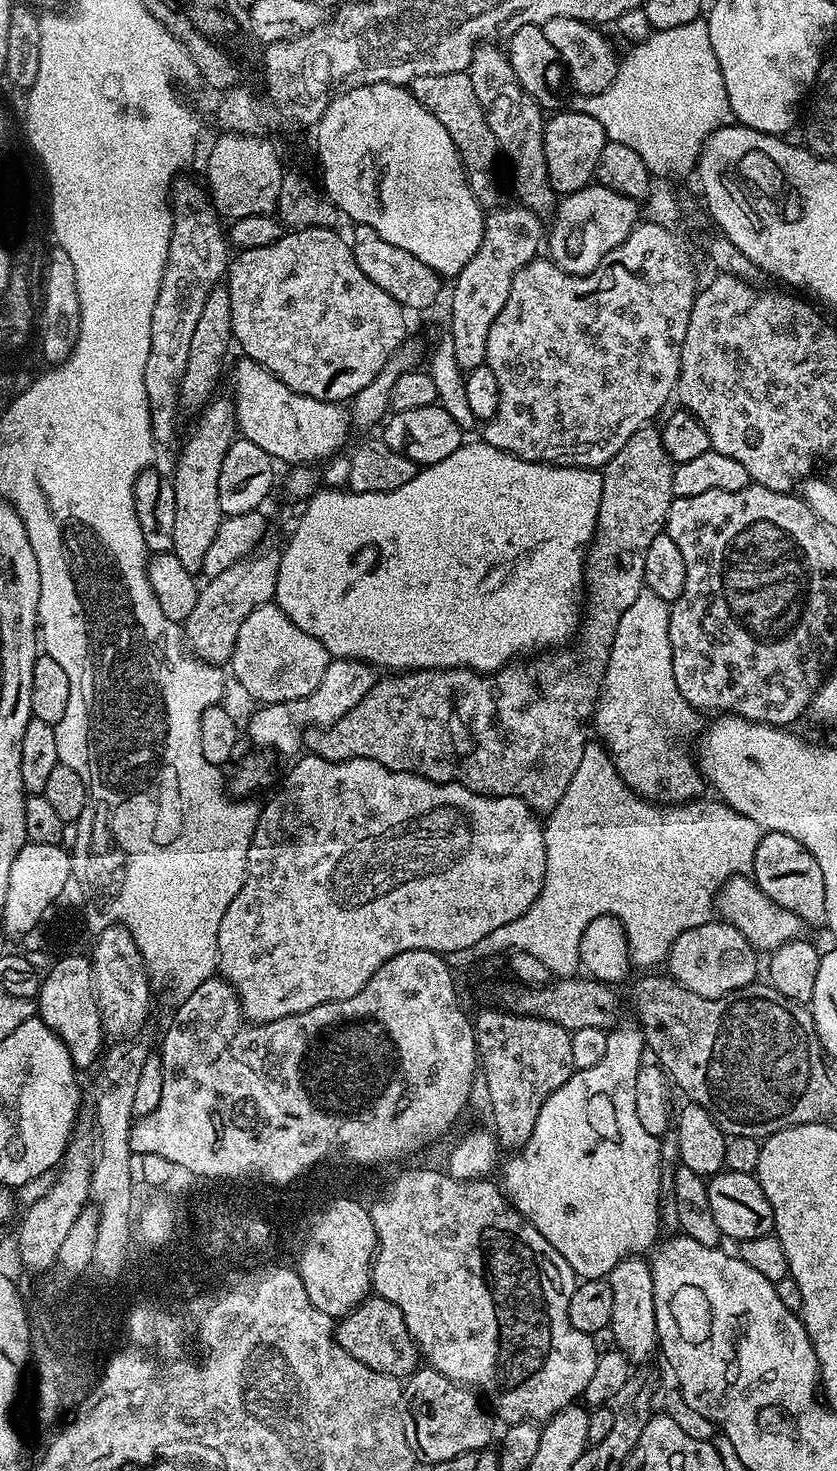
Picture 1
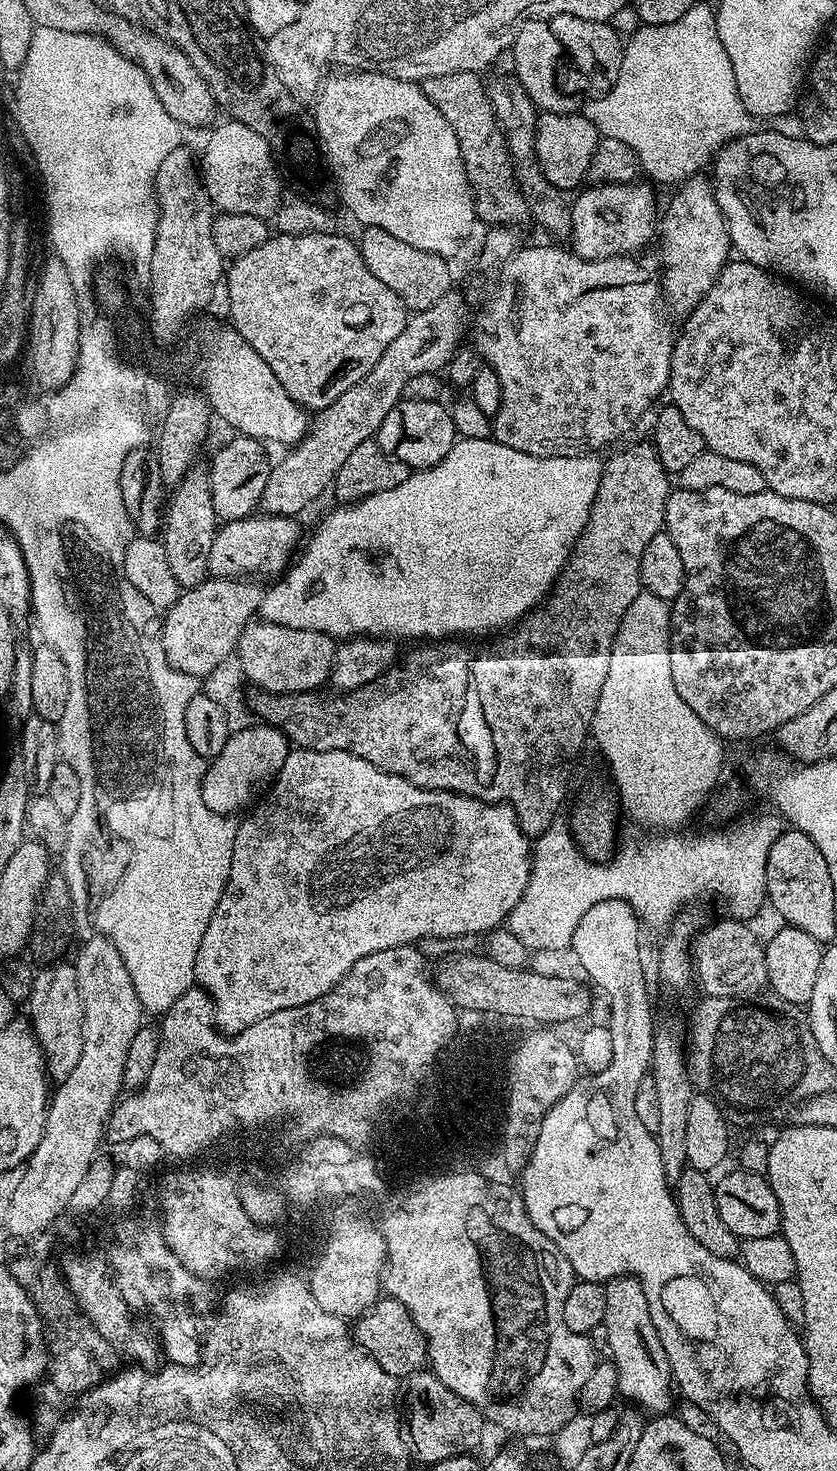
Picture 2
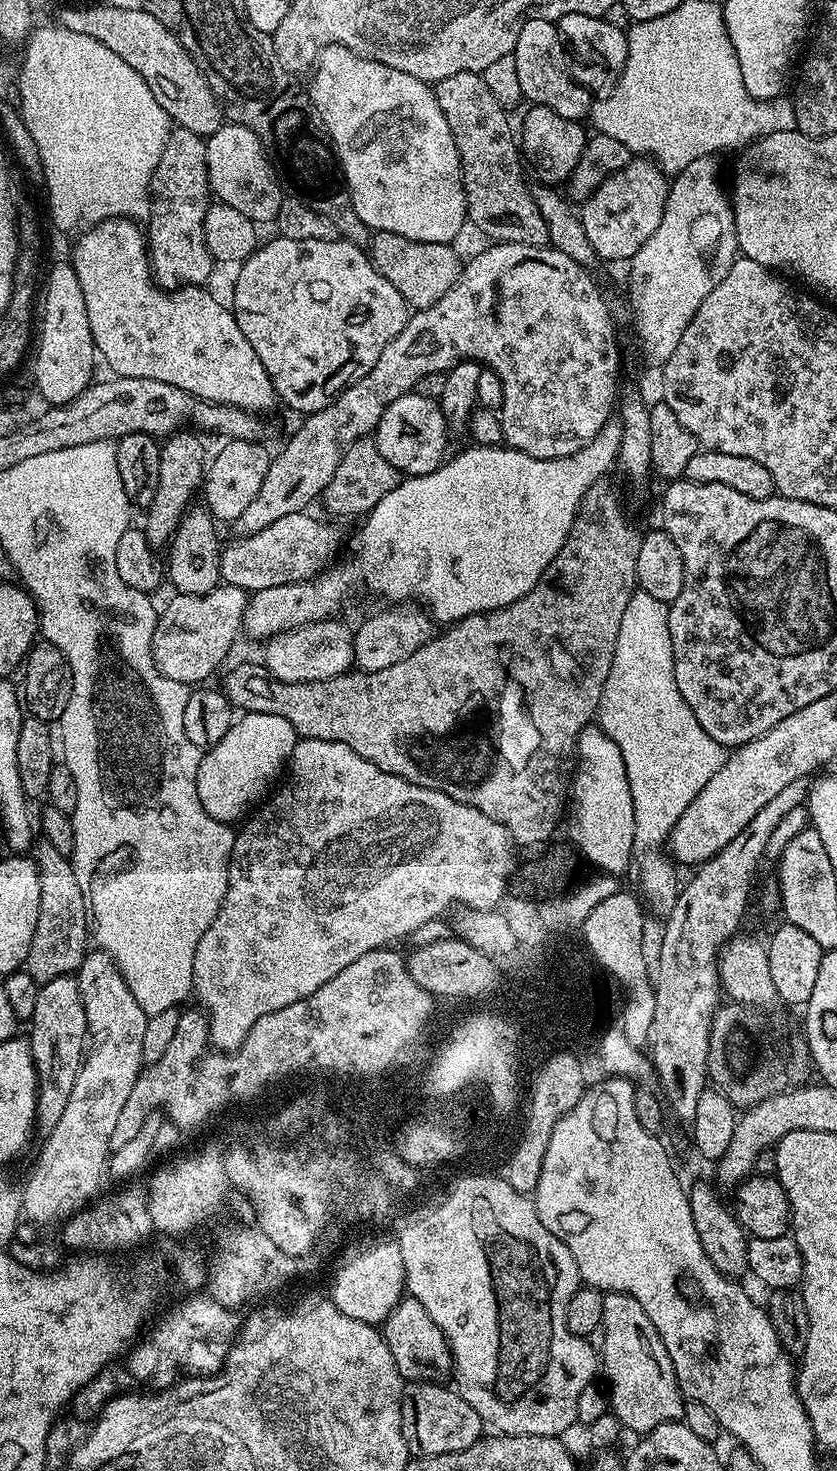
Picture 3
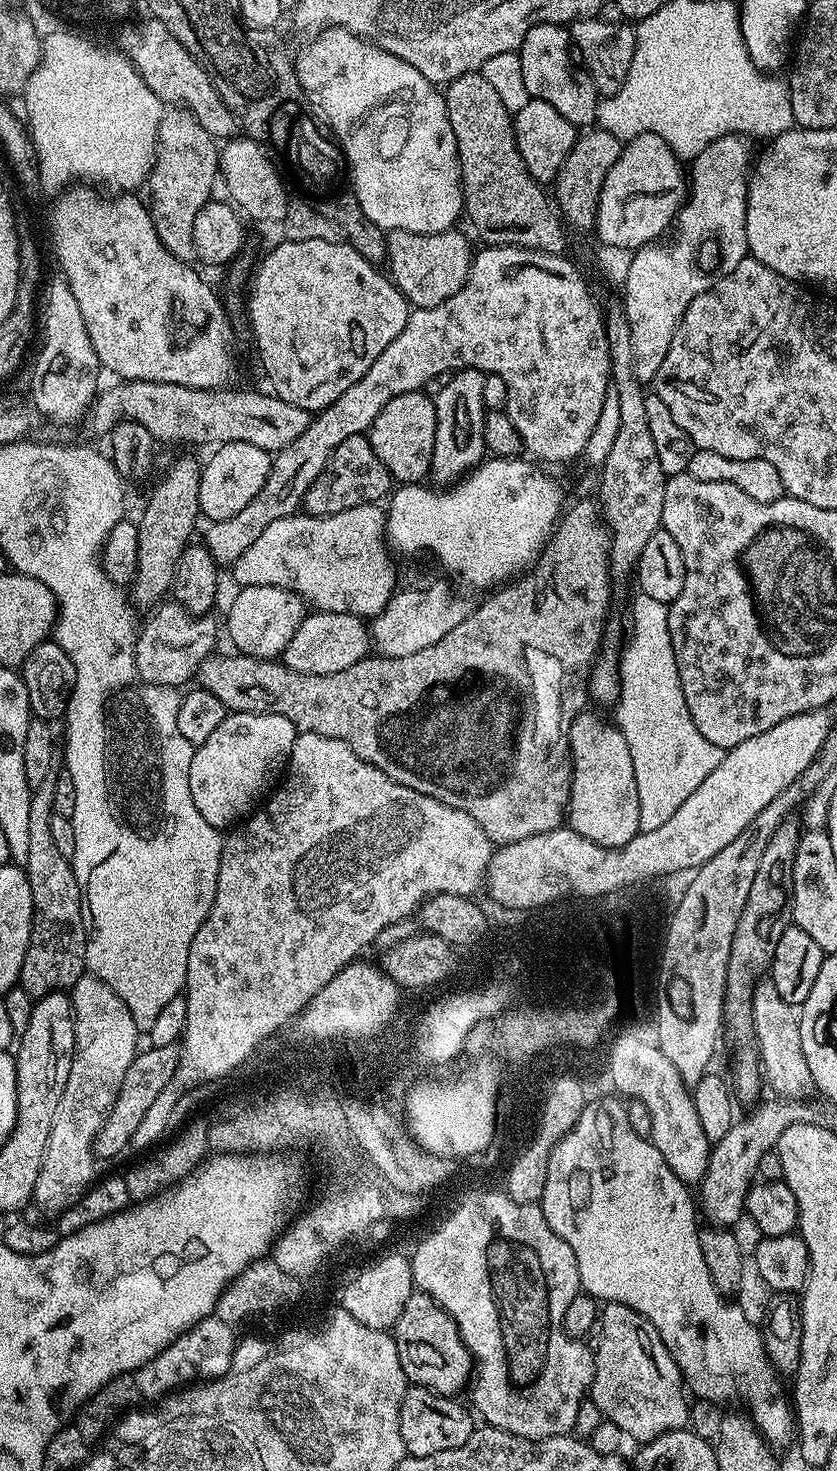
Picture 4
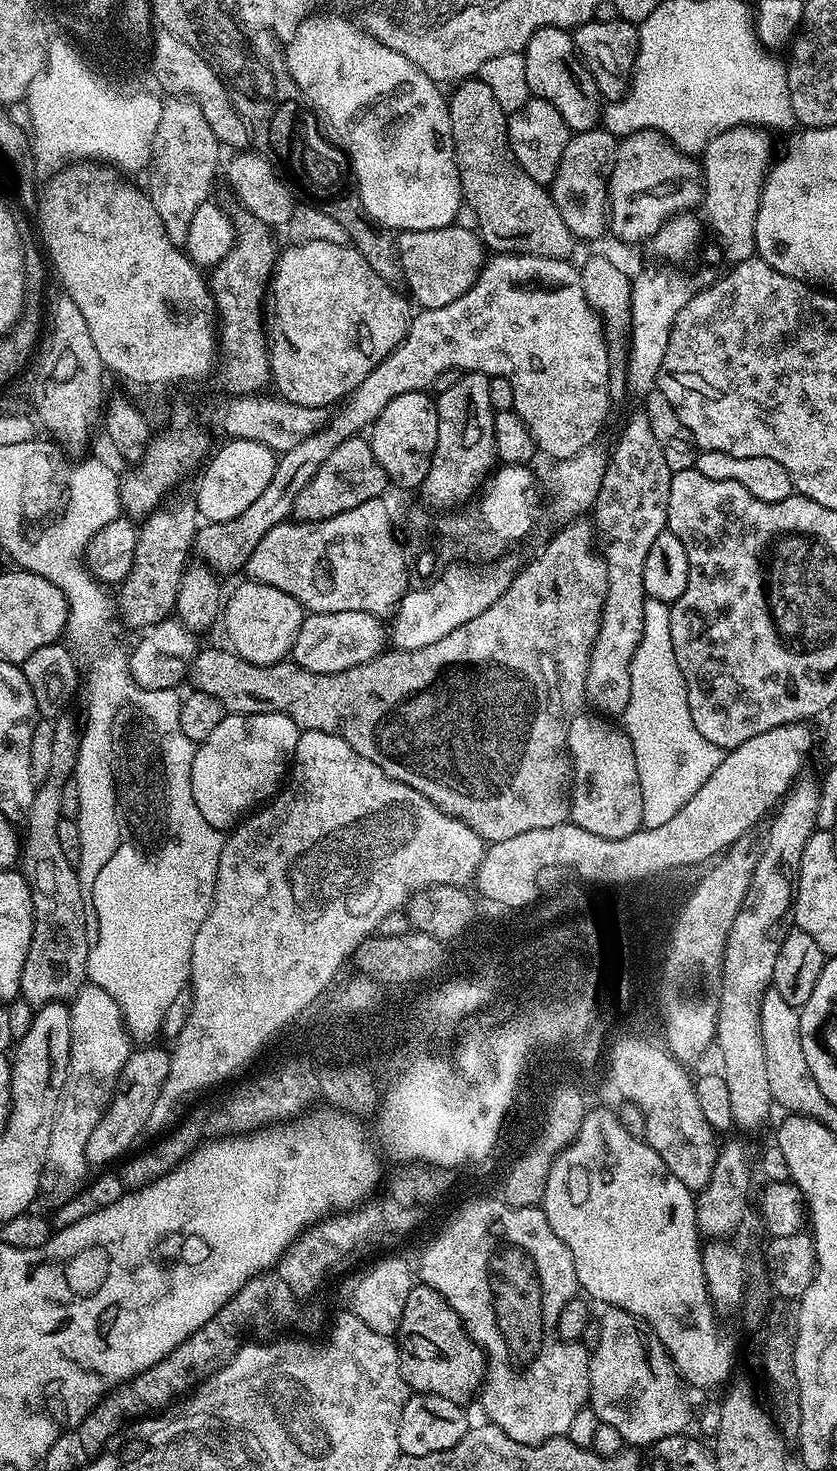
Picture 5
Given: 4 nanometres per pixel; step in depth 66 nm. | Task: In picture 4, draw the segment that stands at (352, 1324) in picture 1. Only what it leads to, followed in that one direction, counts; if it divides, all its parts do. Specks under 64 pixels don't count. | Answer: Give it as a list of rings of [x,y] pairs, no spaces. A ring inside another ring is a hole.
[[[413,1290],[410,1298],[406,1298],[406,1306],[402,1306],[402,1314],[398,1314],[398,1322],[390,1330],[390,1335],[398,1346],[398,1362],[402,1362],[402,1370],[409,1385],[436,1392],[439,1396],[459,1397],[460,1391],[469,1387],[474,1376],[472,1351],[465,1346],[460,1331],[452,1316],[426,1293]]]

